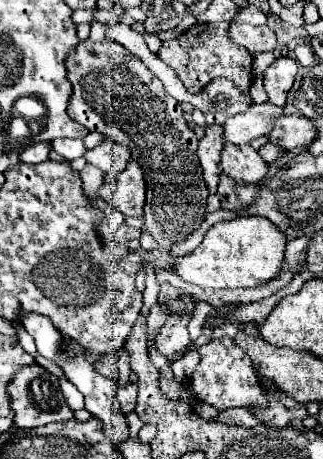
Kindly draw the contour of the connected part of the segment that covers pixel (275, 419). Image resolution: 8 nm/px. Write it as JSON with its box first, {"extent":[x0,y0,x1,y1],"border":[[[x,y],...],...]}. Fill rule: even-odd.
{"extent":[254,392,306,428],"border":[[[268,392],[268,412],[256,412],[254,416],[262,420],[262,424],[272,426],[272,428],[284,428],[292,420],[304,420],[306,418],[306,406],[292,400],[288,394],[278,392],[270,394]]]}

